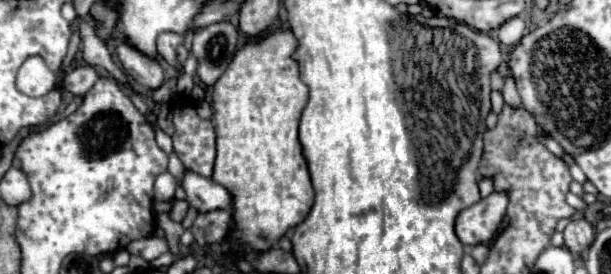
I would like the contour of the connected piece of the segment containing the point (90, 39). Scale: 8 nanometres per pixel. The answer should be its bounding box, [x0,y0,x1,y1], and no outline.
[78,22,126,84]

